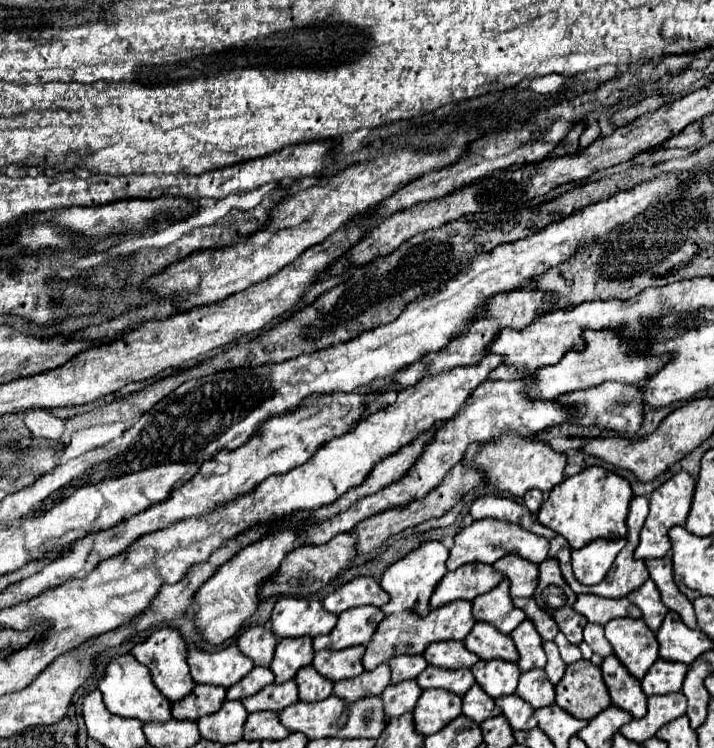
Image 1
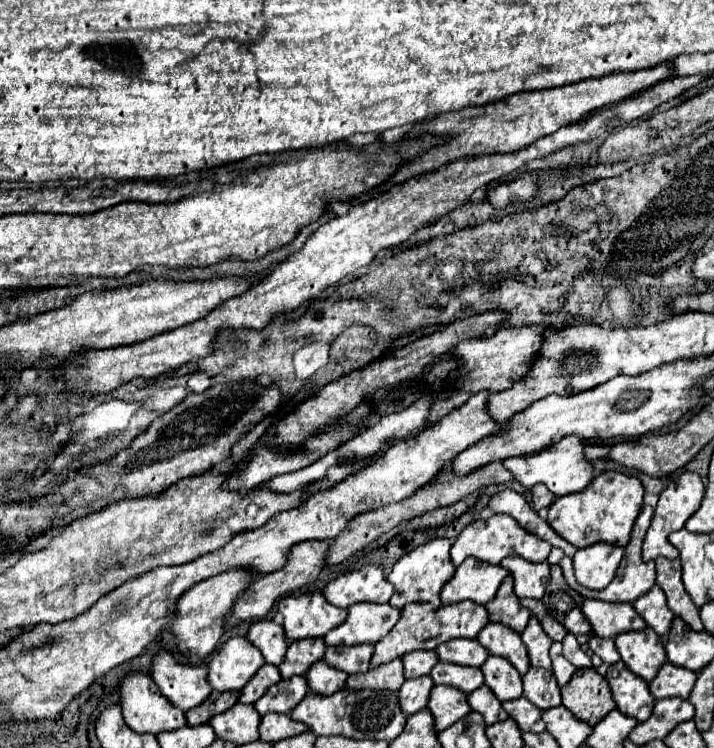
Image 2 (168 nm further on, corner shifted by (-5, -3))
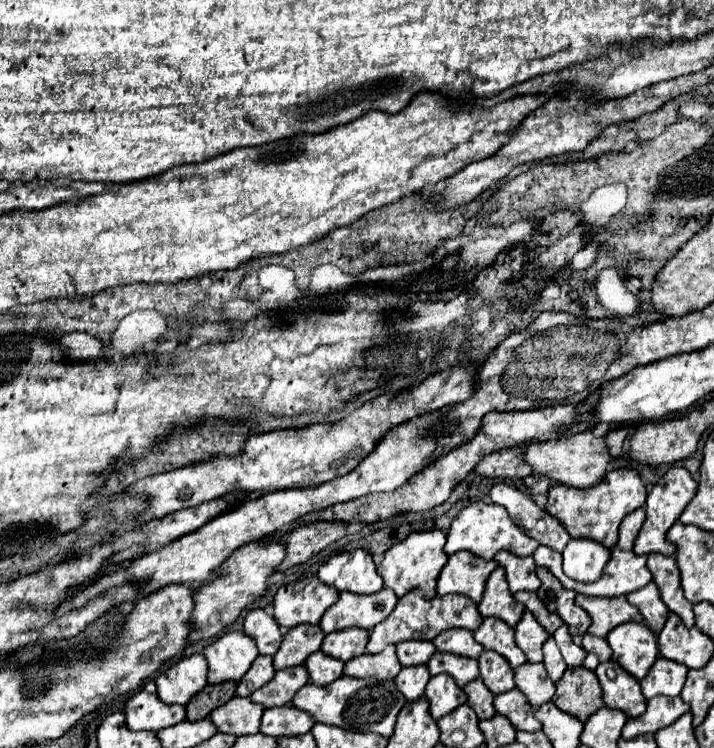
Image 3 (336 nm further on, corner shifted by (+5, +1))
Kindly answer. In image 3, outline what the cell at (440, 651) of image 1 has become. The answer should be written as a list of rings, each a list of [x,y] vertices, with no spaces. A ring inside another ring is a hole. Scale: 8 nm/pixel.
[[[466,629],[442,631],[432,643],[436,645],[438,651],[446,651],[446,653],[462,655],[462,657],[472,657],[472,659],[478,659],[480,653],[484,651],[484,647],[480,643],[476,643],[472,633]]]

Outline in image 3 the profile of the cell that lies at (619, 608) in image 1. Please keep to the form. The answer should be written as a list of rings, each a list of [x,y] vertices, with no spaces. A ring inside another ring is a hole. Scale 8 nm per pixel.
[[[578,595],[576,605],[580,605],[592,619],[592,625],[588,629],[590,635],[606,637],[614,627],[634,621],[640,617],[638,609],[632,607],[626,597],[588,597]]]

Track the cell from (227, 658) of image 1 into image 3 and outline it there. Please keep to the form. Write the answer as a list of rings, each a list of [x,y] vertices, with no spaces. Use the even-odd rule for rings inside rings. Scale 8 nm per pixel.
[[[228,631],[204,649],[208,661],[208,683],[240,681],[258,657],[256,643],[242,631]]]

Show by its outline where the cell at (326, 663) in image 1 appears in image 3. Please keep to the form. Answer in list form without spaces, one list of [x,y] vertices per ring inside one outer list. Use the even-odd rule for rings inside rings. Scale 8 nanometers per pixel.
[[[352,627],[352,629],[344,629],[344,631],[326,635],[320,649],[322,653],[346,663],[362,655],[366,651],[366,643],[368,643],[368,631],[360,627]]]

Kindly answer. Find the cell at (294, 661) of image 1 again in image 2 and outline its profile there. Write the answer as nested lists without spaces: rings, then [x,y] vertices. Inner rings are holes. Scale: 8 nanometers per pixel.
[[[322,637],[306,639],[306,641],[292,641],[288,653],[278,667],[282,679],[290,679],[292,675],[304,675],[316,661],[320,661],[326,653],[326,645]]]

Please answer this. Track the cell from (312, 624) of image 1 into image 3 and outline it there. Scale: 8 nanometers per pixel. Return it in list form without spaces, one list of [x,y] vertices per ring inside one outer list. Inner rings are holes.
[[[316,577],[302,591],[294,591],[292,585],[284,585],[274,595],[274,619],[284,629],[292,629],[302,623],[318,625],[326,609],[336,601],[338,591],[320,583]]]

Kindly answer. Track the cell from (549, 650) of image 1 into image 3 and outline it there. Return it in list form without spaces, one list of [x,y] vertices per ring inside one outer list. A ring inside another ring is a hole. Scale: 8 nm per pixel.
[[[552,637],[544,643],[542,649],[544,649],[544,667],[548,671],[548,677],[556,683],[562,677],[562,673],[566,671],[566,663],[564,663],[564,659],[562,659]]]

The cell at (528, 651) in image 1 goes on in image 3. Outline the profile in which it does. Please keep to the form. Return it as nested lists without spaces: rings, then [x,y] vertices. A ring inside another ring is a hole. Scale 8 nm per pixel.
[[[524,611],[520,623],[514,627],[516,631],[516,645],[524,651],[530,663],[542,663],[542,643],[550,637],[542,625],[534,619],[530,611]]]

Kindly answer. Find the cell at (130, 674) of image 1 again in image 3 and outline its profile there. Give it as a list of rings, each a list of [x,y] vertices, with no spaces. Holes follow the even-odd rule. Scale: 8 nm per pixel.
[[[148,679],[124,705],[126,725],[132,731],[160,731],[184,721],[182,705],[166,705],[156,695],[156,685]]]

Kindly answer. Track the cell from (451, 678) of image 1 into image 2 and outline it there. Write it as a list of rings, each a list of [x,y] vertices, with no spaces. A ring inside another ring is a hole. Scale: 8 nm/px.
[[[436,663],[430,677],[434,679],[434,685],[450,685],[464,693],[472,693],[484,683],[480,667],[466,667],[456,663]]]

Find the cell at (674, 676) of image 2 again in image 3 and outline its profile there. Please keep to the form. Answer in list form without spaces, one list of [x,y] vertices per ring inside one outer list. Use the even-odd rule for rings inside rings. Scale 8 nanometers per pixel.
[[[658,657],[656,663],[650,667],[648,675],[640,681],[644,697],[652,699],[656,695],[668,695],[668,697],[680,695],[686,681],[686,673],[688,673],[688,667],[676,661]]]

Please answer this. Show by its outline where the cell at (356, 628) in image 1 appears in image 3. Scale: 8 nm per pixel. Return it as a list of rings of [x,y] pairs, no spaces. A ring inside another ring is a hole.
[[[382,589],[372,595],[340,593],[340,599],[320,619],[324,633],[334,633],[350,627],[372,629],[382,623],[396,607],[398,597],[390,589]]]

